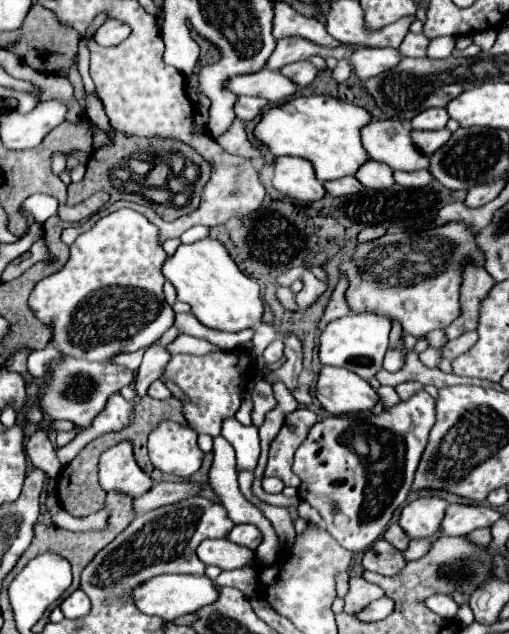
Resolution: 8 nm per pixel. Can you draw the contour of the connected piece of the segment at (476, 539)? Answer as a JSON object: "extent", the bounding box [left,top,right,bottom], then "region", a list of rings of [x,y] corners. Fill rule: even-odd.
{"extent":[467,528,493,546],"region":[[[479,528],[479,530],[473,530],[473,534],[471,536],[467,536],[473,544],[477,544],[477,546],[487,546],[491,540],[493,540],[493,536],[491,536],[491,528]]]}

